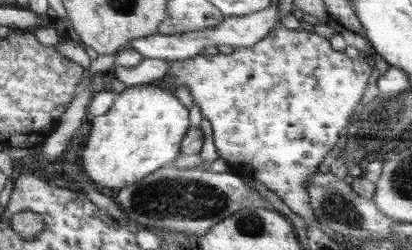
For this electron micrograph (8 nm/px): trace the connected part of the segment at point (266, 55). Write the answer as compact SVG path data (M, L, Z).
M275 26L269 32L266 32L265 36L255 42L255 44L248 47L233 48L233 52L229 54L217 53L214 55L207 55L197 53L195 56L188 59L168 61L168 71L161 80L155 82L155 86L164 86L171 90L181 88L182 86L187 87L190 96L200 108L202 118L207 119L212 125L214 143L218 148L220 157L224 158L235 168L232 172L259 180L263 186L266 186L273 194L276 194L293 214L297 214L297 216L303 220L307 232L307 230L309 230L309 223L315 221L315 218L310 204L310 196L304 184L314 176L322 166L322 163L327 161L327 152L337 144L339 132L343 130L343 126L347 124L349 116L352 116L353 112L355 112L355 108L357 108L359 102L361 102L361 94L363 94L363 90L365 90L365 84L367 84L369 74L371 74L371 68L369 68L369 64L365 62L364 57L351 58L342 50L335 51L331 49L329 41L324 37L318 36L313 30L295 30L286 29L283 26Z

